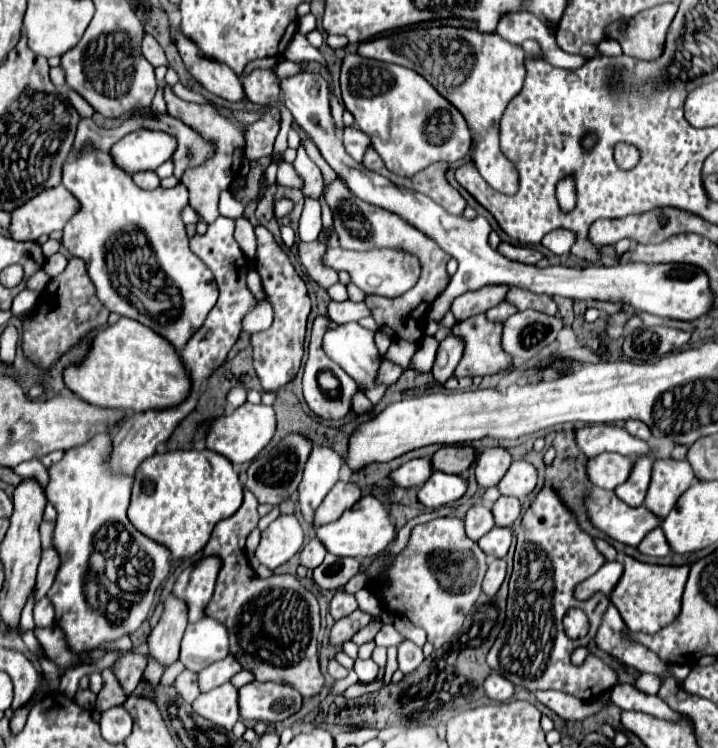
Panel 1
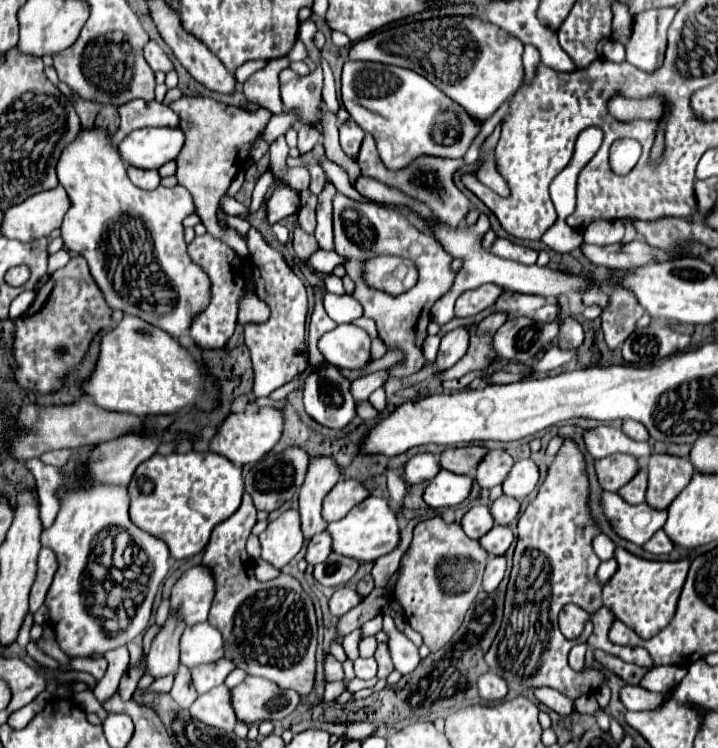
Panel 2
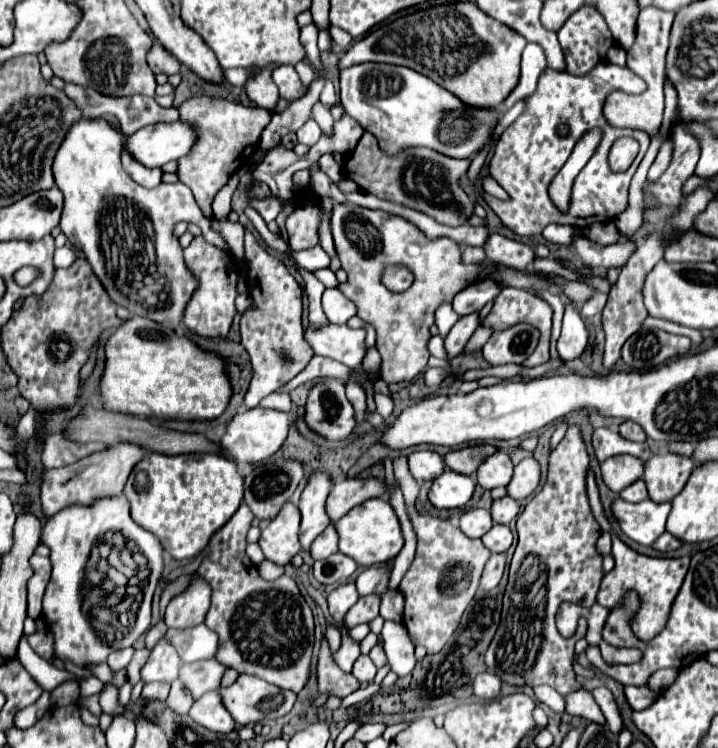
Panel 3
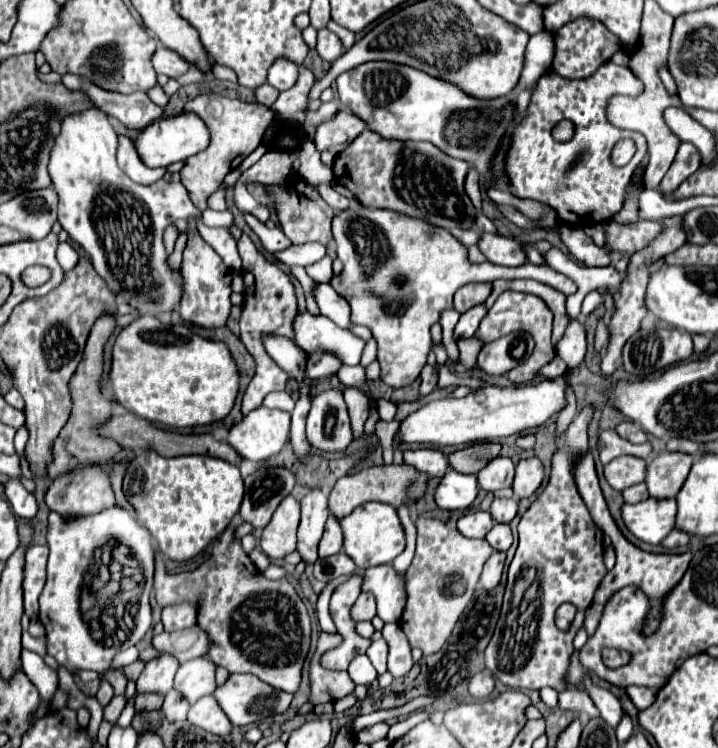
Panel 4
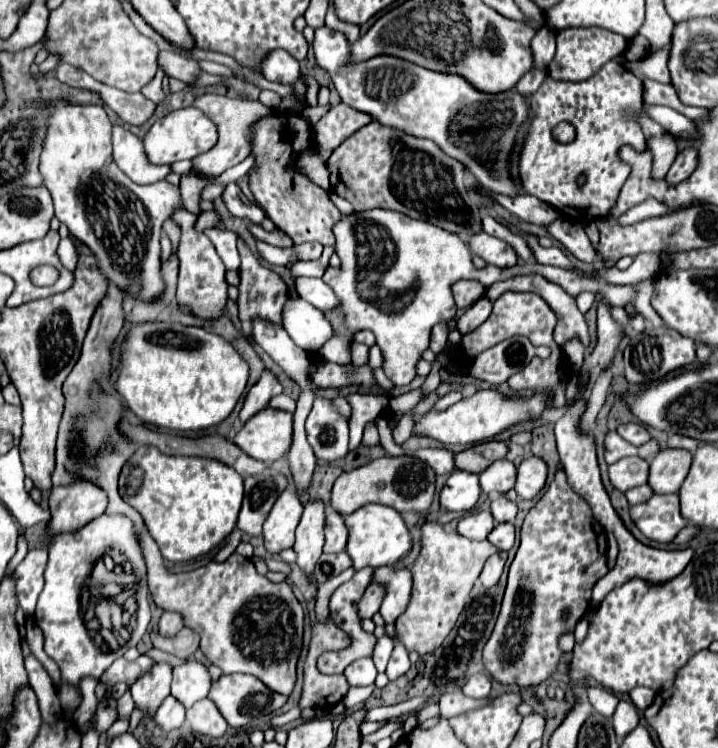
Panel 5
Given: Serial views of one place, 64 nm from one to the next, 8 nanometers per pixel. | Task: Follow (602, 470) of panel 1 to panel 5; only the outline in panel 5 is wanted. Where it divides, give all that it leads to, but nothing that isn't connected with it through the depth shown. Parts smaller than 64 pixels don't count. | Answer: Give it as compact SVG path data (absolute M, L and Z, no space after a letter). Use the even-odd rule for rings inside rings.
M624 458L624 460L618 460L616 464L612 464L608 468L610 472L610 482L620 490L620 492L626 492L630 488L636 488L636 486L642 486L648 482L648 462L646 460L640 460L640 458Z

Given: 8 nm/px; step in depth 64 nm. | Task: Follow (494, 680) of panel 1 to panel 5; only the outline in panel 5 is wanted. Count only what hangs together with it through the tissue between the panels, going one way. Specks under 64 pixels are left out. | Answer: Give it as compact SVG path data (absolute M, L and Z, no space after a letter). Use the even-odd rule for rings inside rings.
M480 672L480 674L474 674L460 690L464 696L470 696L470 698L486 698L490 694L490 688L492 688L492 678L486 672Z

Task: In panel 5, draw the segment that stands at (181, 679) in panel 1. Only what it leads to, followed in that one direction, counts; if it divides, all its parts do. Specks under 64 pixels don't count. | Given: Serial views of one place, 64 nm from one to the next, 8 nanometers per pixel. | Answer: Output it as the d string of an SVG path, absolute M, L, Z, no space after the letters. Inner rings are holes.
M168 696L164 700L164 704L160 706L160 712L156 712L156 724L162 728L162 730L176 730L180 728L184 722L184 708L182 704L176 702L176 698Z

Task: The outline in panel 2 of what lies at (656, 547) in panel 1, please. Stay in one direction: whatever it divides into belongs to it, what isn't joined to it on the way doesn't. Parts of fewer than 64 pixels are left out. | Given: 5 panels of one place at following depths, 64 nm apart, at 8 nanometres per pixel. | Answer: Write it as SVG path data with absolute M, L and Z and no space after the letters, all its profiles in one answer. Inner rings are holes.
M660 530L656 536L652 536L652 540L648 540L648 544L644 544L644 548L652 554L670 554L674 550L674 542L666 536L664 530Z

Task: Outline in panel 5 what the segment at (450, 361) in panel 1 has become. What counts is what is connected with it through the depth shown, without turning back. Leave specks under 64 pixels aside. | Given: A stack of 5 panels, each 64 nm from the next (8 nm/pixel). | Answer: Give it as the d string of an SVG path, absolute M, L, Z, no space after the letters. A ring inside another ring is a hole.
M482 296L478 302L474 302L460 318L458 318L458 330L464 334L464 332L470 332L474 328L478 328L492 312L492 300L488 296Z

